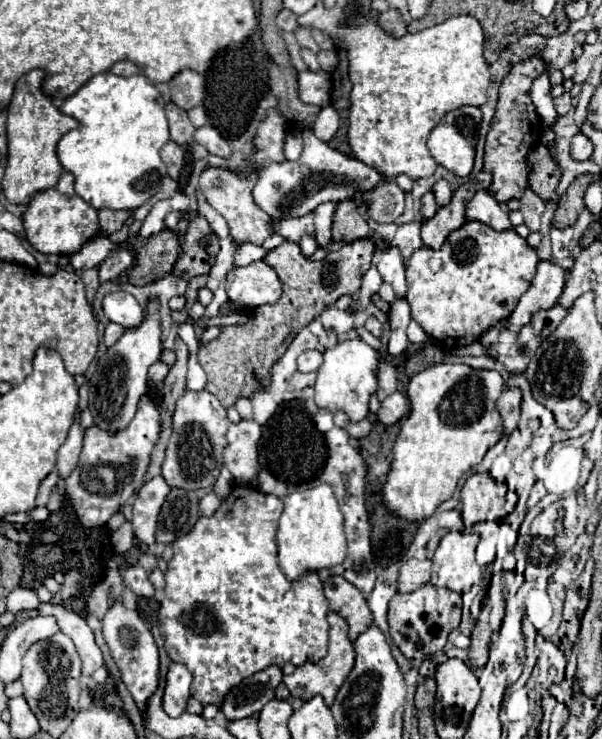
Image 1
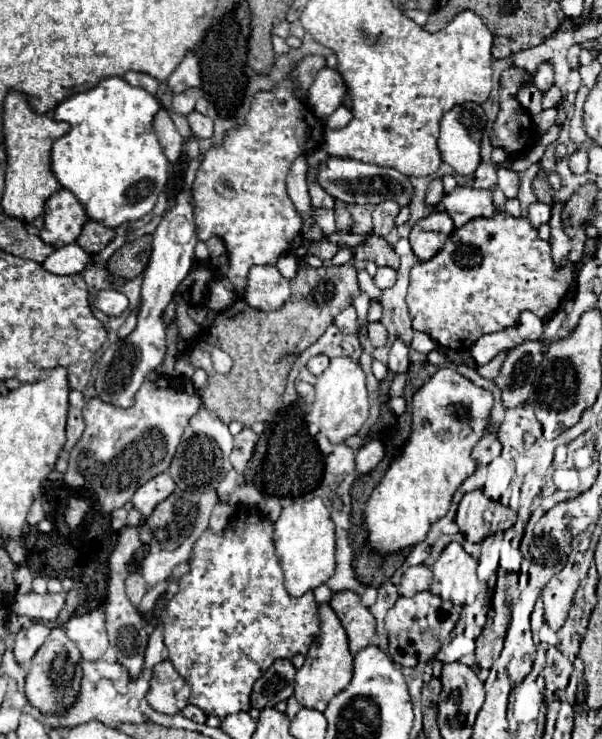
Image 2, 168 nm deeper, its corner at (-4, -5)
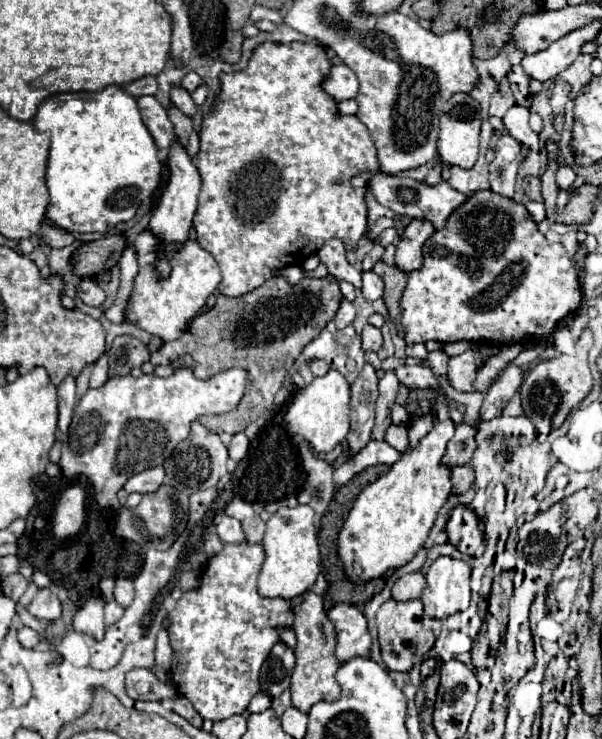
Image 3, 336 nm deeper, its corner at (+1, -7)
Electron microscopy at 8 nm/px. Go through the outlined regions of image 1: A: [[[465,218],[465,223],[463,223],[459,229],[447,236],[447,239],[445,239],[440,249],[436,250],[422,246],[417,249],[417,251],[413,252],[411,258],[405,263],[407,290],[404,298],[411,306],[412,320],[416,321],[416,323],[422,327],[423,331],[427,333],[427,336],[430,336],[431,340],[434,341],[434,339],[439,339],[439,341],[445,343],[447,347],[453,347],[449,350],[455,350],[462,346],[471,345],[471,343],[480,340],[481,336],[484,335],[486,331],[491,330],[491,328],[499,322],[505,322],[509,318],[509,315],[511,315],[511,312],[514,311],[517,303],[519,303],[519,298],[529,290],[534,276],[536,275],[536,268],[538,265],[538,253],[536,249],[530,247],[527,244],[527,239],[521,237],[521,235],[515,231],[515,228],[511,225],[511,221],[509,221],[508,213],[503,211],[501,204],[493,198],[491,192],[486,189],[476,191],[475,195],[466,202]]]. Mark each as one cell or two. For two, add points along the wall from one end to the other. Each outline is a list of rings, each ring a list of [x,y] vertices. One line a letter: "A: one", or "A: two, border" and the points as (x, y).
A: two, border (466, 220), (480, 220), (497, 230), (512, 228)

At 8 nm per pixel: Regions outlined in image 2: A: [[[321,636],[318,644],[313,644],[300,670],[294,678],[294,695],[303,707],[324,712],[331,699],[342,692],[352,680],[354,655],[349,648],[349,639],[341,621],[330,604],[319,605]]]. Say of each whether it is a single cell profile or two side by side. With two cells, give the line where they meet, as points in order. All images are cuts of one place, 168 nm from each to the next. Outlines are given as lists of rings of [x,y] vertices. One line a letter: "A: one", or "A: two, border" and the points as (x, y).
A: one

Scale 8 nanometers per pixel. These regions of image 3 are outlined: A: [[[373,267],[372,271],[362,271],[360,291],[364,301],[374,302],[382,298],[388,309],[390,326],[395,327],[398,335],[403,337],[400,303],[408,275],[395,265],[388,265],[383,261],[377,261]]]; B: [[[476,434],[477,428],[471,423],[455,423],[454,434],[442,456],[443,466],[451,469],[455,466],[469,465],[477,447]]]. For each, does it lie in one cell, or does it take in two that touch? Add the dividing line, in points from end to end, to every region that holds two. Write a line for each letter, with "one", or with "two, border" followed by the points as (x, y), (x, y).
A: two, border (372, 271), (383, 282), (382, 297)
B: one

